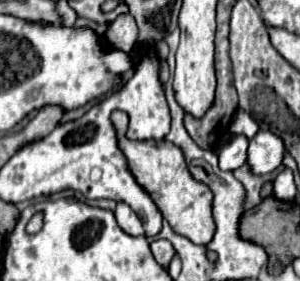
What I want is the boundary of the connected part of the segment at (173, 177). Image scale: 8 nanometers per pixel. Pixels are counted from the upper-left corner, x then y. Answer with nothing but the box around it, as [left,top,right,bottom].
[117,129,215,245]

